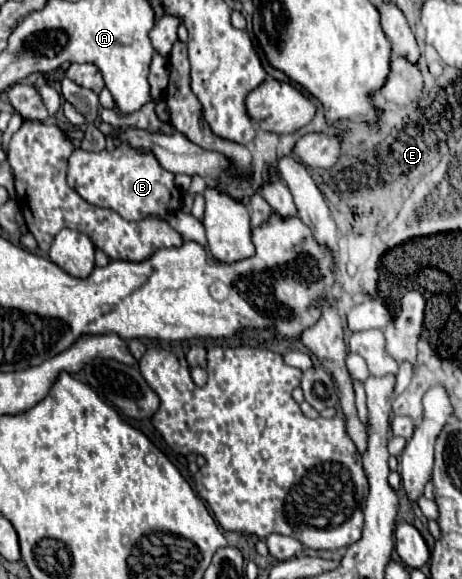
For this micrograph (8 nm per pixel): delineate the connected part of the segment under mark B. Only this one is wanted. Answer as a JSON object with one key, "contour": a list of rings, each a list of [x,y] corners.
{"contour":[[[121,143],[113,151],[83,151],[75,149],[69,159],[67,183],[91,205],[117,211],[127,221],[139,221],[147,215],[167,217],[175,207],[179,189],[173,183],[173,173],[163,171],[153,155],[141,155],[129,145]]]}

